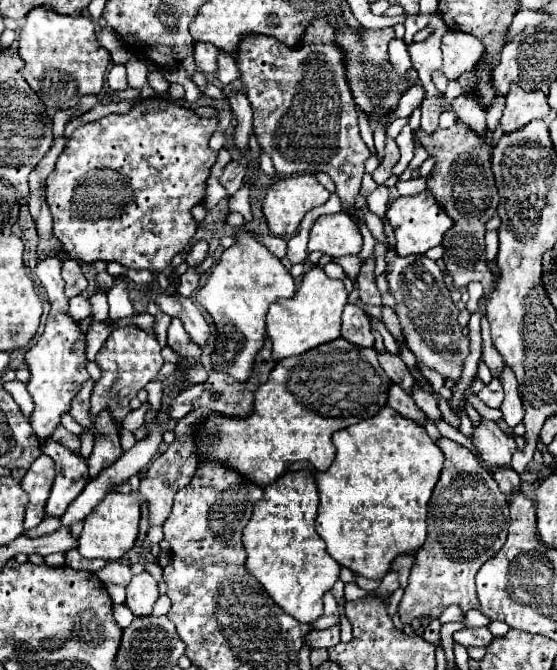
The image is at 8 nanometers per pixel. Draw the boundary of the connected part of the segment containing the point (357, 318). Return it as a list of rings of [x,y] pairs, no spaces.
[[[347,304],[343,310],[343,338],[357,346],[373,346],[373,334],[367,316],[355,304]]]

